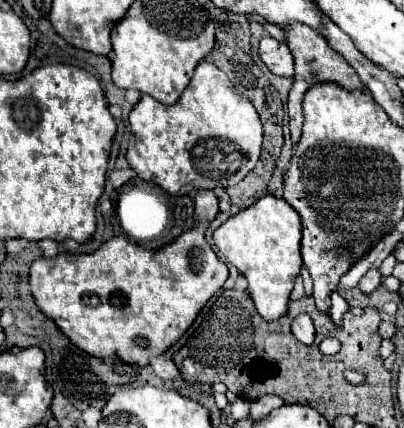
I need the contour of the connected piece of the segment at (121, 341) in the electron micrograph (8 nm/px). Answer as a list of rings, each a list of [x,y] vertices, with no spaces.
[[[194,202],[194,228],[190,228],[188,232],[180,234],[172,244],[160,248],[160,250],[146,250],[140,244],[134,244],[130,240],[126,240],[124,236],[114,236],[108,242],[104,242],[96,252],[92,254],[60,254],[54,258],[38,258],[36,262],[32,262],[30,266],[30,292],[36,300],[36,306],[52,320],[56,322],[56,326],[70,338],[70,342],[74,346],[78,346],[84,352],[90,352],[96,358],[104,358],[104,356],[114,356],[126,364],[136,364],[136,366],[146,366],[150,362],[150,358],[164,354],[176,340],[180,340],[180,336],[192,326],[192,322],[196,320],[198,312],[202,310],[202,306],[224,286],[226,278],[228,278],[228,268],[226,264],[216,256],[216,252],[210,248],[210,244],[206,242],[204,234],[208,228],[210,220],[204,220],[200,214],[196,214],[196,202]]]

